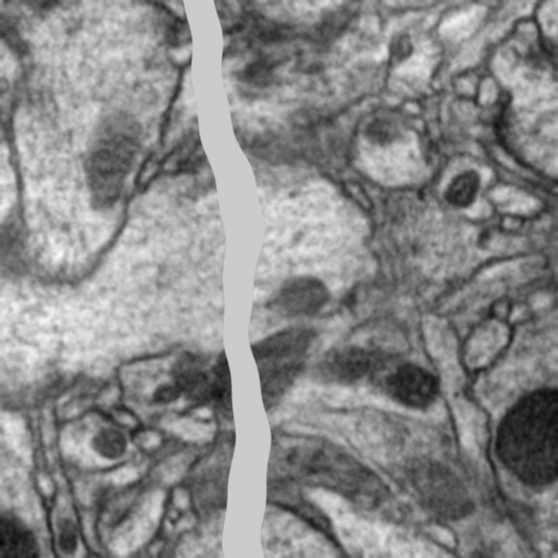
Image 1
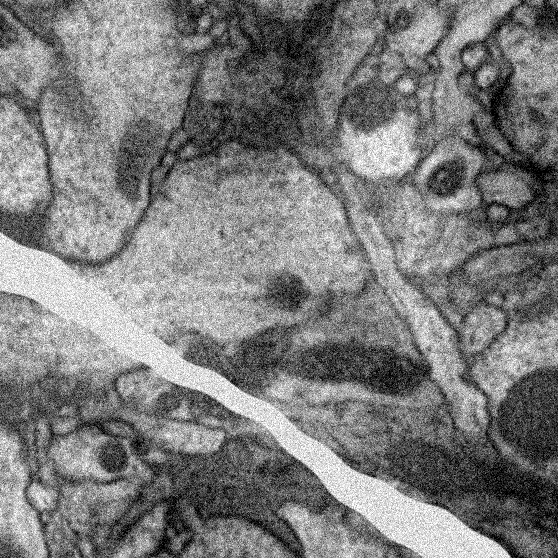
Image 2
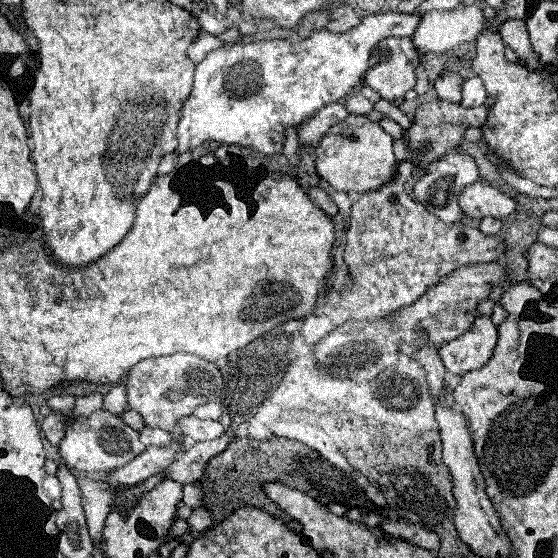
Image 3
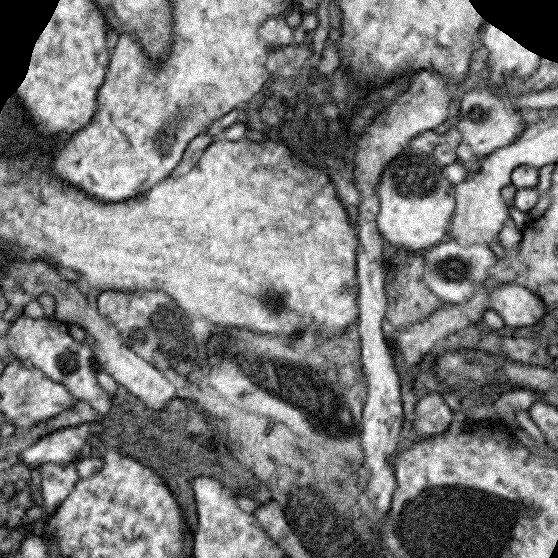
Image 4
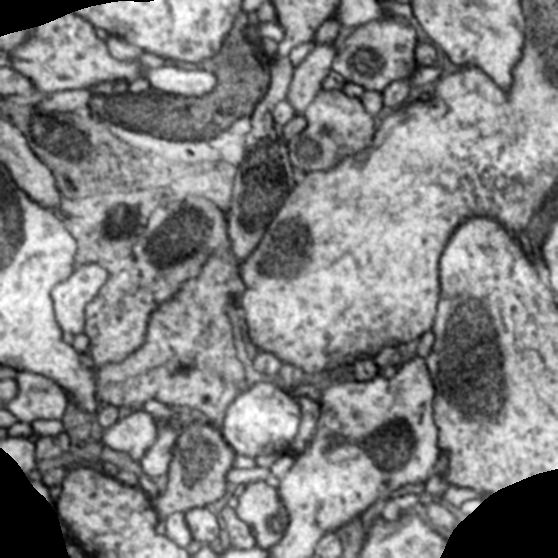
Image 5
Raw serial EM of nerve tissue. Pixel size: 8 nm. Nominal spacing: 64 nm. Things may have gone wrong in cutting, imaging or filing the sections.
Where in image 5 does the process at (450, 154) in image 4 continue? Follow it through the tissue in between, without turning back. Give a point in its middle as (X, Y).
(280, 466)

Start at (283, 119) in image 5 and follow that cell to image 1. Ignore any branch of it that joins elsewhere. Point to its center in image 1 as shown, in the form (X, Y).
(191, 432)

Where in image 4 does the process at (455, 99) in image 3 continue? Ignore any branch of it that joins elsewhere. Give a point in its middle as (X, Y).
(526, 176)

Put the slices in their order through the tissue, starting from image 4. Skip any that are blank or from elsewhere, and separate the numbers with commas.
4, 2, 1, 3, 5

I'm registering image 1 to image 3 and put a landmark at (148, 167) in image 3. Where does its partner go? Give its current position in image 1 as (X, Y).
(133, 169)

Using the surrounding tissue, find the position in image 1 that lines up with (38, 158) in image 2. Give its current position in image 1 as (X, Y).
(8, 179)

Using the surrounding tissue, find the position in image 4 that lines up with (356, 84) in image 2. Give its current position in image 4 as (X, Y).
(409, 150)

